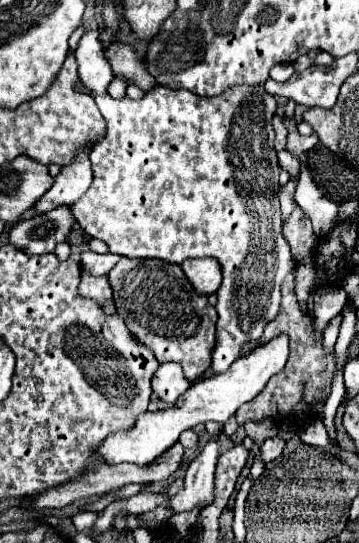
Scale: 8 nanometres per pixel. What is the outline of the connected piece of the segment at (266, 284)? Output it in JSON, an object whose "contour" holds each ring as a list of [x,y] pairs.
{"contour":[[[92,30],[80,38],[78,48],[76,48],[76,62],[78,62],[78,74],[80,74],[82,86],[94,98],[110,132],[106,134],[106,140],[100,140],[98,144],[94,144],[94,148],[90,152],[94,180],[92,180],[92,186],[84,192],[84,196],[78,202],[74,202],[72,212],[78,220],[78,224],[82,226],[82,230],[88,236],[106,242],[110,252],[114,252],[114,254],[128,256],[128,258],[160,258],[160,260],[166,260],[172,264],[182,264],[182,260],[198,258],[198,256],[212,256],[220,262],[224,280],[218,288],[218,302],[216,302],[220,318],[218,318],[218,328],[216,328],[216,348],[212,352],[212,374],[222,374],[230,368],[230,364],[238,356],[242,356],[242,350],[246,344],[262,338],[266,324],[276,318],[276,314],[280,310],[280,288],[282,288],[286,276],[296,268],[296,258],[290,252],[290,244],[282,236],[282,218],[280,218],[280,202],[278,202],[280,166],[278,166],[278,158],[274,152],[274,130],[270,124],[272,116],[276,114],[278,102],[274,100],[274,96],[268,96],[266,92],[262,92],[262,86],[248,86],[248,84],[240,84],[238,88],[230,88],[214,98],[202,98],[202,96],[194,96],[192,92],[186,92],[186,90],[172,90],[172,88],[158,86],[158,88],[154,88],[154,92],[146,92],[142,100],[130,100],[130,98],[114,100],[106,90],[112,74],[110,74],[110,66],[106,64],[104,56],[102,56],[102,46],[100,46],[98,36],[100,36],[100,32]]]}

